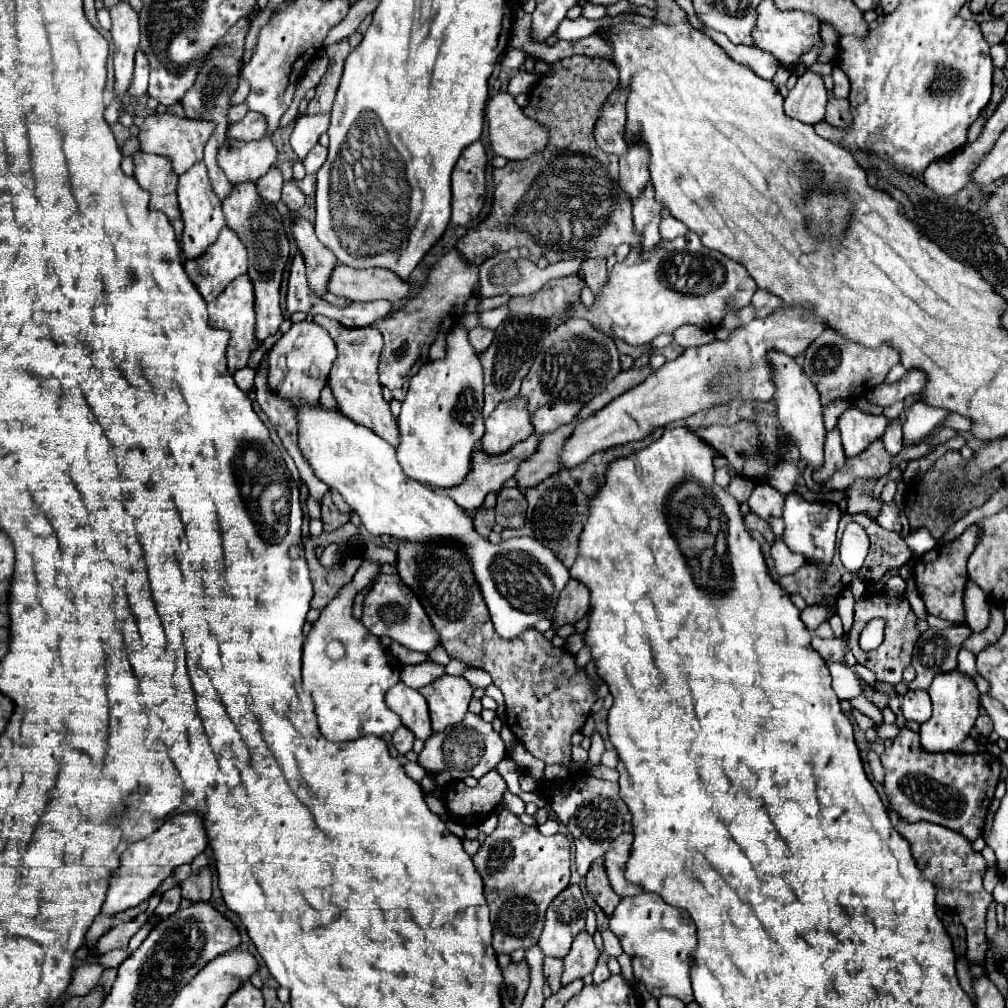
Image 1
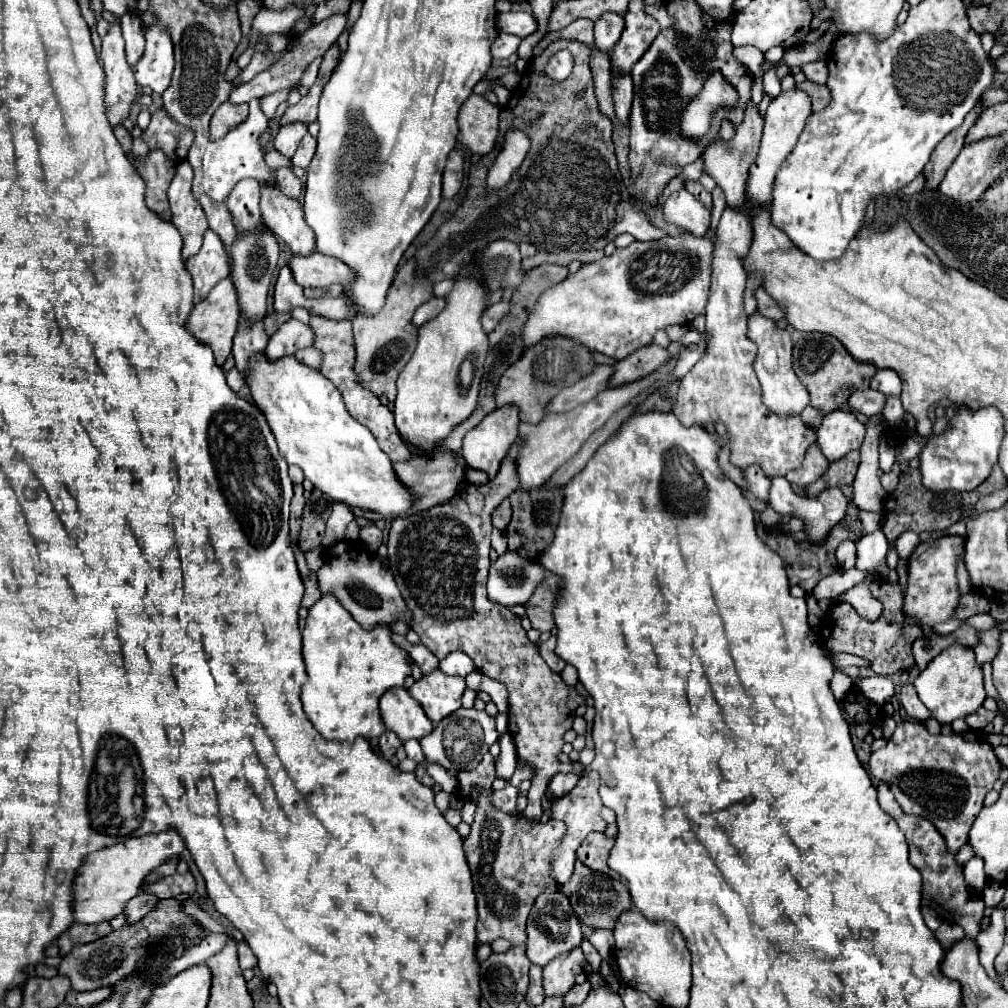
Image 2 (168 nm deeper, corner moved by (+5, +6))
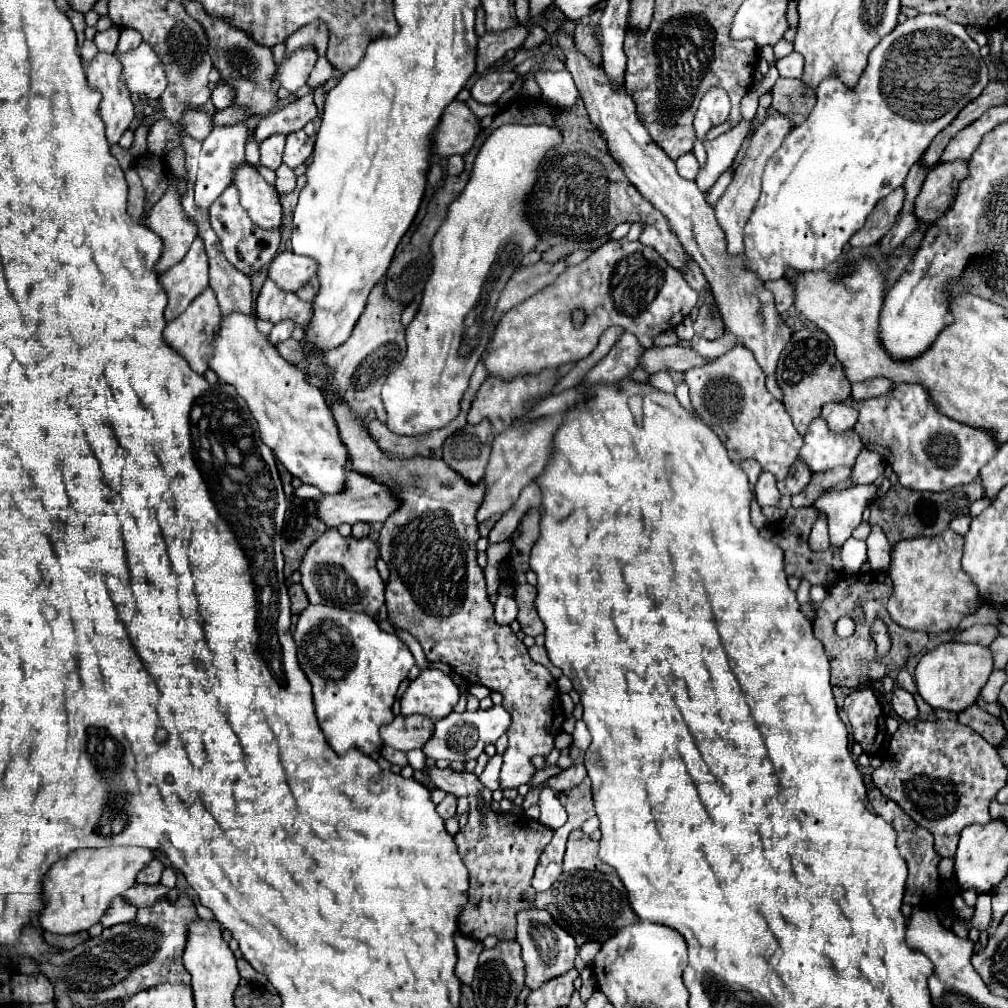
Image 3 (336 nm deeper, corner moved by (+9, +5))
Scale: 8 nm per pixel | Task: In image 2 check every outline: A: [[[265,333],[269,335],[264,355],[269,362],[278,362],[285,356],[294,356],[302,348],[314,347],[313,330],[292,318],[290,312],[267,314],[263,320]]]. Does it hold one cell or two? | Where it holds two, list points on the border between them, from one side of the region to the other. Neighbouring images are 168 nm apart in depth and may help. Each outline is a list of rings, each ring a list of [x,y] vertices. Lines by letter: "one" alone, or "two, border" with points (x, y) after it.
A: two, border (291, 316), (281, 323), (269, 337)

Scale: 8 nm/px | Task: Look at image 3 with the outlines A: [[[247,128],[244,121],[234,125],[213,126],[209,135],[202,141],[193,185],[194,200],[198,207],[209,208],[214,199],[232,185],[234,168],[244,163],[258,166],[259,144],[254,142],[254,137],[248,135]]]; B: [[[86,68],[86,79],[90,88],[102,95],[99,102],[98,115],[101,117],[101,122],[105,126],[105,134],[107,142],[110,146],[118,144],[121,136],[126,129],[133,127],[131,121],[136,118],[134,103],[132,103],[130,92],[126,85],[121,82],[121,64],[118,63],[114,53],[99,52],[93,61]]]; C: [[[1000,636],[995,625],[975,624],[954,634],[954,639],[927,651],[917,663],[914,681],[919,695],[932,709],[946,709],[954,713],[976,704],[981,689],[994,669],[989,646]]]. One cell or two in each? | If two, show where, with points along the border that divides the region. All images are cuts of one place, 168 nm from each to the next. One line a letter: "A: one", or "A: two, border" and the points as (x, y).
A: two, border (250, 137), (244, 147), (246, 162)
B: one
C: two, border (953, 640), (974, 642), (988, 646)

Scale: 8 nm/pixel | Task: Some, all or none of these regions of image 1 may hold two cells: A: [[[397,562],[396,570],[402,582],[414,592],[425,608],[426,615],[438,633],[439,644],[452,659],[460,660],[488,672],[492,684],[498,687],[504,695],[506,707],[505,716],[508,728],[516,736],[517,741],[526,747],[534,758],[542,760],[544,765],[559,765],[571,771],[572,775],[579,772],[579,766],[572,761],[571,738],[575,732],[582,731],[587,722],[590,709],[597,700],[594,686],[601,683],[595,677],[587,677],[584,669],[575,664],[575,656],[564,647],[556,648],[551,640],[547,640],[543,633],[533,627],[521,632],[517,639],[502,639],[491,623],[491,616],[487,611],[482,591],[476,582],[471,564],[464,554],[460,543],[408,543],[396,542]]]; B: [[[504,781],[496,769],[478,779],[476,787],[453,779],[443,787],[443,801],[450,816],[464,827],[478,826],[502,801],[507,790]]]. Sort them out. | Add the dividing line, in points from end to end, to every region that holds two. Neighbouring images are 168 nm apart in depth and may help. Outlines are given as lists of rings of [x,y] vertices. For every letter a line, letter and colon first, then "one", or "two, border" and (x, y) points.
A: one
B: one

